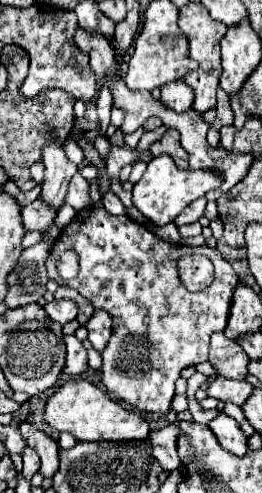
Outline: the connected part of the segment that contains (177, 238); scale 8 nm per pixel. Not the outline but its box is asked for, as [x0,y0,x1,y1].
[152,222,183,244]

